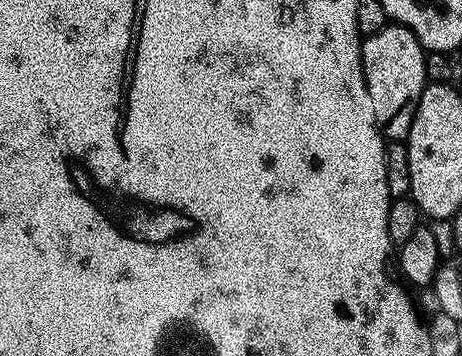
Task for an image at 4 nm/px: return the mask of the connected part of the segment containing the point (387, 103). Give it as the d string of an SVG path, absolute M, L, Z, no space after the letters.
M392 23L380 33L366 36L362 45L363 76L373 104L374 121L386 140L406 140L417 101L427 84L425 49L408 27Z

